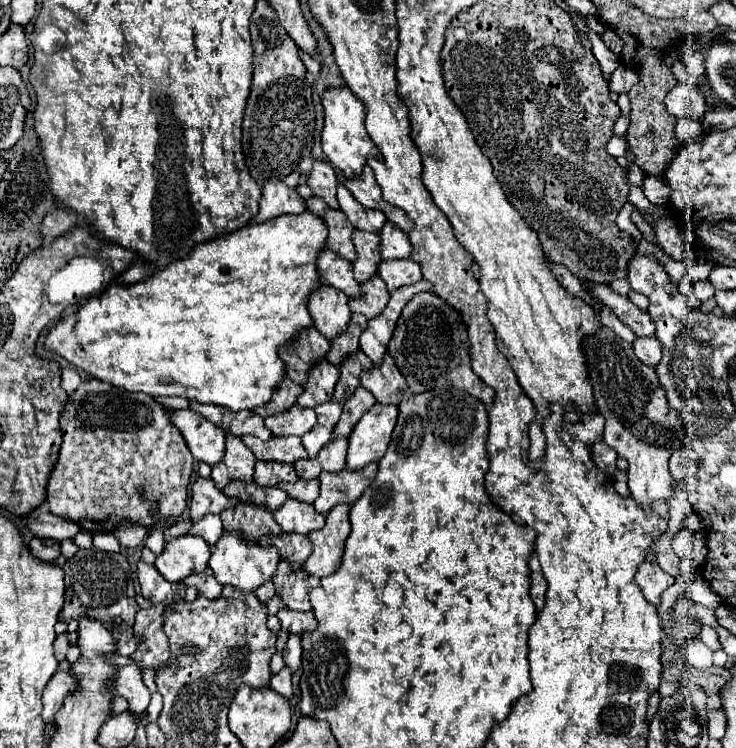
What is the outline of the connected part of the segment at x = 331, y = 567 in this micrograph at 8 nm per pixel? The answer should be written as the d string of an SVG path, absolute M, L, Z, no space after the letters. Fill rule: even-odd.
M338 504L338 508L332 508L326 516L326 526L320 530L314 530L308 534L308 540L312 542L314 550L308 556L302 570L310 576L330 576L338 570L342 564L344 544L350 534L350 522L348 522L348 504Z

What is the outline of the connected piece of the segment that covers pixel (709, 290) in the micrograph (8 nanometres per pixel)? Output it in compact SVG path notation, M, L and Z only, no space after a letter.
M704 280L704 282L698 282L698 284L696 284L696 298L698 298L700 302L710 300L712 296L714 296L714 288L712 288L712 284L710 284L708 280Z

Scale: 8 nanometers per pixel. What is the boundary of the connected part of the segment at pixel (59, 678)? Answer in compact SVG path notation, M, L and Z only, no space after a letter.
M56 672L50 680L50 684L44 688L44 722L52 728L52 722L62 708L62 704L68 694L76 690L76 678L70 672Z

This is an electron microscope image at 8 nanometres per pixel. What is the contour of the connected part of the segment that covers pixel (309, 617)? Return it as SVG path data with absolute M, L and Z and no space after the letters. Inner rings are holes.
M284 608L278 612L278 618L282 624L282 630L296 636L302 636L304 632L314 632L318 626L312 612L290 612L288 608Z

